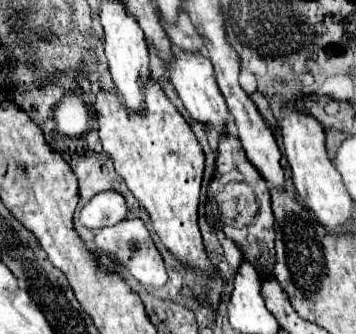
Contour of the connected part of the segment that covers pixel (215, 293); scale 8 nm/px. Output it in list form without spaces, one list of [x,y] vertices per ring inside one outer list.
[[[155,81],[147,83],[145,109],[133,113],[125,109],[117,95],[101,93],[97,97],[97,121],[103,149],[111,155],[115,171],[123,177],[135,199],[147,209],[153,229],[175,259],[193,273],[207,275],[207,303],[217,309],[223,293],[223,279],[209,261],[197,227],[197,205],[203,179],[205,155],[189,123],[179,115]]]

